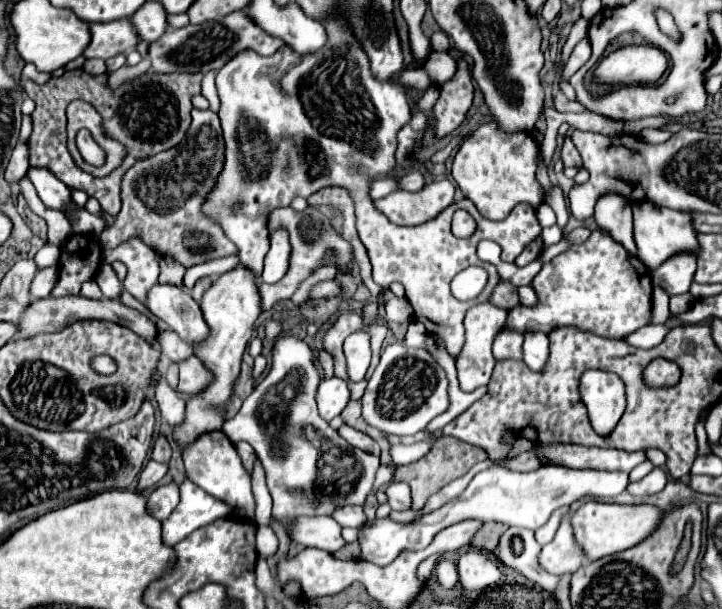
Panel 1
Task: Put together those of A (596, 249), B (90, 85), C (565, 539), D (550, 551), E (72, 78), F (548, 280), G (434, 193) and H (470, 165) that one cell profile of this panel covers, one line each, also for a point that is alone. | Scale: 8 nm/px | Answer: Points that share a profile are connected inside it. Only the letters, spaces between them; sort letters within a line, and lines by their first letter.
A F
B E
C D
G
H

